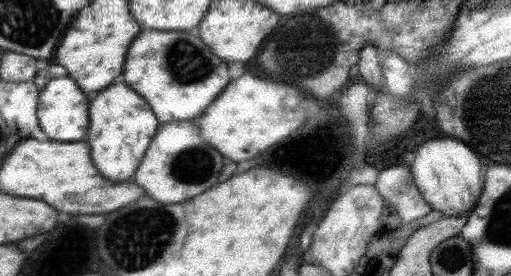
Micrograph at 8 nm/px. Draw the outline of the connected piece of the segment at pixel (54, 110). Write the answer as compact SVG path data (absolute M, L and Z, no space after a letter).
M69 76L51 79L39 93L37 118L49 140L77 142L85 138L89 128L89 102L85 98L85 92L81 92L77 82Z

